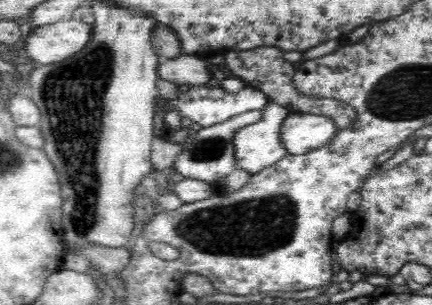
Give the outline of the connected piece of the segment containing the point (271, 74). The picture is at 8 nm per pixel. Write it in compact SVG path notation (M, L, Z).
M261 46L261 48L240 52L239 50L228 50L224 53L225 66L231 70L236 78L241 79L246 85L260 90L265 96L291 112L304 114L315 114L331 118L341 130L348 130L358 120L357 111L351 105L335 98L315 97L301 94L297 85L293 83L295 66L282 58L282 51L275 46Z

